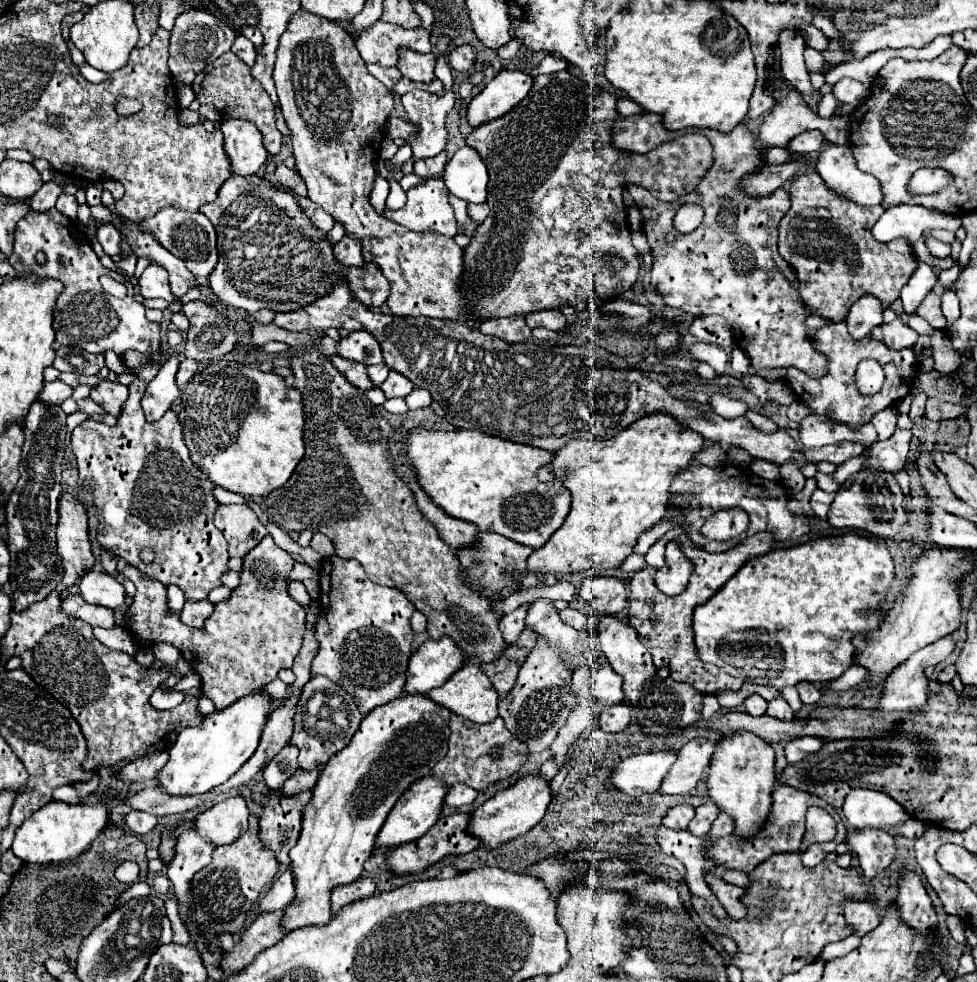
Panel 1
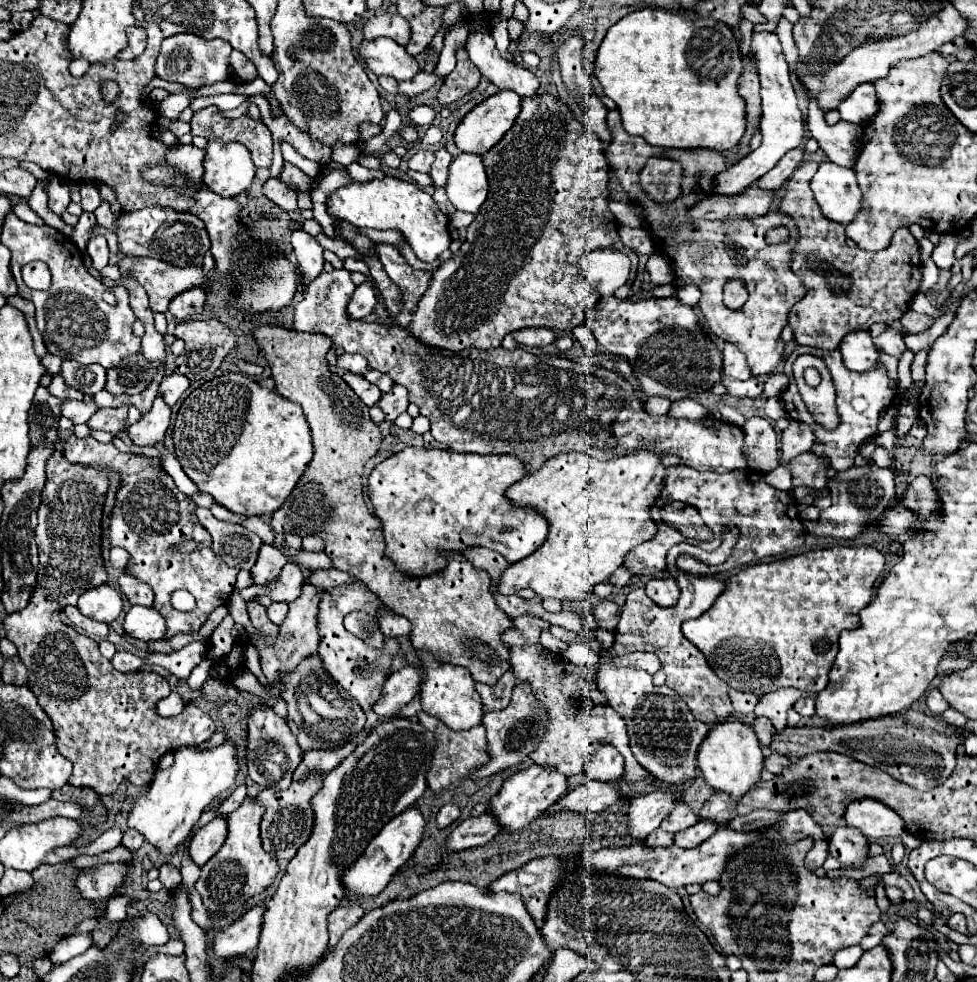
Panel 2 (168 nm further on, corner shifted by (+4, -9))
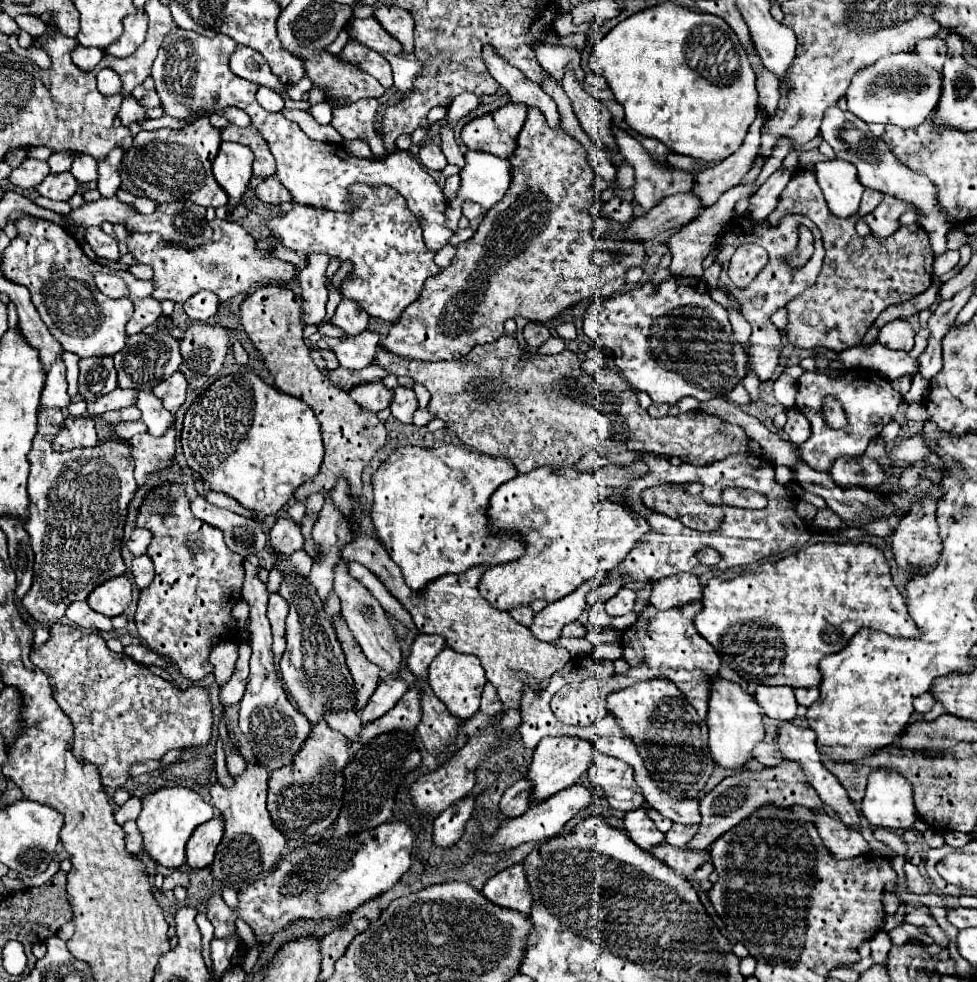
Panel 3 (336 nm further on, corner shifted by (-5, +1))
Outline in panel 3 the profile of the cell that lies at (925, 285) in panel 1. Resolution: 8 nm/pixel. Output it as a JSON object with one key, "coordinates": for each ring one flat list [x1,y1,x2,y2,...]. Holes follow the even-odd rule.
{"coordinates":[[838,107,826,109,824,121,820,127,820,135,824,137,824,141,830,143,830,147,834,149,838,159,844,159,844,161,850,161,852,165,856,165,858,179,862,179,864,187,894,193,896,197,902,197,904,201,910,201,912,205,916,205,918,207,918,223,922,225,922,229,926,229,926,233,932,241,932,251,936,255,942,255,946,251,946,235,950,229,954,229,954,223,946,221,946,217,942,213,938,213,936,189,934,189,932,181,928,181,928,177,910,173,910,169,906,169,902,163,898,163,896,157,890,153,888,145,878,141,878,137,874,137,870,133,868,125,862,119,854,117,850,111,842,111]]}

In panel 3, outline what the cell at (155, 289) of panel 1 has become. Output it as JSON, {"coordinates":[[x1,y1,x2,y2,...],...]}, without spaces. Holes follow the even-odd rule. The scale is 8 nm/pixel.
{"coordinates":[[214,219,210,221,210,227,214,229,214,237,210,239,210,243,198,249,186,249,184,245,166,243,162,241,162,237,158,237,158,233,130,235,128,251,136,257,138,263,150,265,154,269,154,299,184,303,194,293,210,289,220,297,220,301,226,301,242,291,248,291,252,283,270,283,274,279,288,281,294,277,292,263,258,255,254,247,254,237,248,235,238,223,228,219]]}

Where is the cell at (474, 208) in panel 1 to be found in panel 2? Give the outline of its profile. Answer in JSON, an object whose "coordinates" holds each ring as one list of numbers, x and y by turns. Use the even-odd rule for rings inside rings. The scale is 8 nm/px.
{"coordinates":[[455,211,451,217,449,217,449,223,455,227,455,229,467,229,471,225,475,217,469,215,469,213,461,213,461,211]]}

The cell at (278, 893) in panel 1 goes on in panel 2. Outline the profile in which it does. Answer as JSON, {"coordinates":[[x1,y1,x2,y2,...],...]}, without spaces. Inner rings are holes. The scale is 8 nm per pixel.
{"coordinates":[[257,905,249,909,239,921,235,921,229,927,223,927,215,937,213,937,213,955,221,959,229,959,235,955,247,955,247,951,255,951,259,943,259,933,261,933,261,923,263,923,263,913,265,907]]}

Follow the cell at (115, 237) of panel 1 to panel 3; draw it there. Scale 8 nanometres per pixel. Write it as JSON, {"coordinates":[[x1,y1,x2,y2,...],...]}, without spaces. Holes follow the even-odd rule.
{"coordinates":[[90,227,86,231,86,243,92,247,92,251,98,257,106,257,106,259,120,259,120,251,118,251,118,243,114,237,106,235,100,227]]}

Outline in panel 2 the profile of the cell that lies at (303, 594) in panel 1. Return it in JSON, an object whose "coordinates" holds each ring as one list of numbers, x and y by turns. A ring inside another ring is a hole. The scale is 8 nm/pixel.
{"coordinates":[[271,603,271,605,267,607,267,615,269,615,269,619,271,619,273,623,277,623,277,625,283,623,287,611,289,611,289,605,287,605,287,603]]}

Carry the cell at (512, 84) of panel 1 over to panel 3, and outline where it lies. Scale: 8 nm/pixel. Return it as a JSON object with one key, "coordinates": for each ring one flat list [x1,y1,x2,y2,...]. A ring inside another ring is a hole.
{"coordinates":[[510,101,496,111,472,119,462,129,462,141,468,149,494,153,496,157,508,157,514,149,514,141,524,125,528,107]]}

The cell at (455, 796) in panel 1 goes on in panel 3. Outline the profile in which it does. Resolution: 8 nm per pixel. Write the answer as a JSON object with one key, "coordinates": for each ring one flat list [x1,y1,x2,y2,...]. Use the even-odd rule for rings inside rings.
{"coordinates":[[464,797,464,801,458,801,450,805,446,811,442,811,434,819,434,843,440,847,454,845,454,841,462,837,464,823,468,821,472,809,474,809,474,799]]}

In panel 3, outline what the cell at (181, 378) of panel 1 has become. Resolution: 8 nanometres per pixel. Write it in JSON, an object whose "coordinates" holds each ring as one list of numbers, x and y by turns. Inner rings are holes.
{"coordinates":[[178,371,178,373,174,373,170,379,158,383,152,391,162,399,164,407,166,407,168,411,176,411,176,409,186,401,188,381,186,381,186,377]]}

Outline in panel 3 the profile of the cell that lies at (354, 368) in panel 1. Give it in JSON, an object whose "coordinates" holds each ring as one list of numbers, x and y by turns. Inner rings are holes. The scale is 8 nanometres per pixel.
{"coordinates":[[362,383,350,389,350,395,354,397,354,401,358,401,358,405,378,413,380,409,388,407,392,401,392,391,388,387,384,387,382,383]]}

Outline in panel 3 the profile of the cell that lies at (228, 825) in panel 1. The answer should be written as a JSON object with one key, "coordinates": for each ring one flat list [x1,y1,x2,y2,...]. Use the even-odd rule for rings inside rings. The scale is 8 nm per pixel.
{"coordinates":[[210,819,206,825,200,825,188,845,186,845,186,863,194,869,204,869,212,863,216,847,224,835,224,819]]}

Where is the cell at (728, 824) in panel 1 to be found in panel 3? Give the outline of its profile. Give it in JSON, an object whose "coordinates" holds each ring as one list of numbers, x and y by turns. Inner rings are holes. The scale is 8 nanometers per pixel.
{"coordinates":[[800,805,790,807,790,813,794,814,798,820,814,823,818,827,818,833,820,833,824,845,828,847,830,855,836,859,850,859,850,857,858,857,858,855,870,851,866,839,862,837,862,833,858,829,846,829,846,825,842,825,842,821,838,821,826,813,814,813]]}

